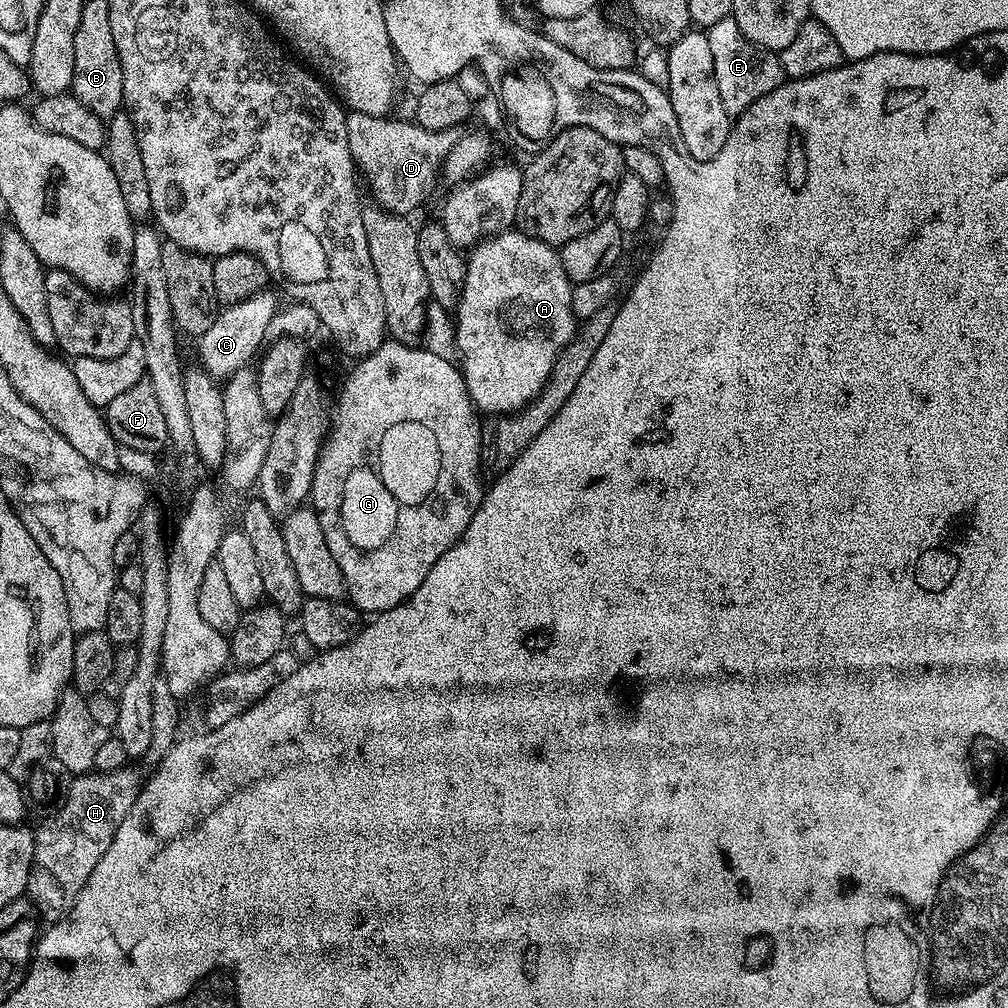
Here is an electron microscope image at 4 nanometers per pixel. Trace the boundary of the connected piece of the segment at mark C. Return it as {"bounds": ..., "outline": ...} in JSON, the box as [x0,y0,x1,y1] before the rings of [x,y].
{"bounds":[198,288,280,378],"outline":[[[265,288],[242,302],[229,304],[217,313],[214,324],[198,338],[198,352],[205,371],[214,378],[227,378],[249,365],[259,353],[266,338],[266,327],[274,318],[280,301],[270,288]]]}

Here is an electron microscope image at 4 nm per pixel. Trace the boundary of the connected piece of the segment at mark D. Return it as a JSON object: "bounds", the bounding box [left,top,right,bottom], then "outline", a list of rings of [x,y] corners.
{"bounds":[346,111,462,217],"outline":[[[349,111],[346,115],[346,138],[350,142],[350,154],[357,169],[368,172],[368,178],[376,194],[375,199],[387,207],[390,212],[397,212],[407,217],[436,188],[436,179],[441,179],[442,165],[450,154],[452,147],[462,137],[460,128],[446,130],[426,130],[421,124],[408,120],[392,120],[388,116],[375,116]]]}

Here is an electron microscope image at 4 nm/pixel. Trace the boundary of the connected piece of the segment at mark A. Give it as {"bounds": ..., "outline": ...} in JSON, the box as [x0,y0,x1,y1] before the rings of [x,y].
{"bounds":[454,230,578,417],"outline":[[[519,230],[495,233],[467,253],[464,284],[454,309],[458,367],[464,373],[466,390],[477,413],[493,412],[493,417],[516,414],[540,395],[556,360],[571,344],[578,321],[572,313],[573,283],[560,261],[559,251]]]}

